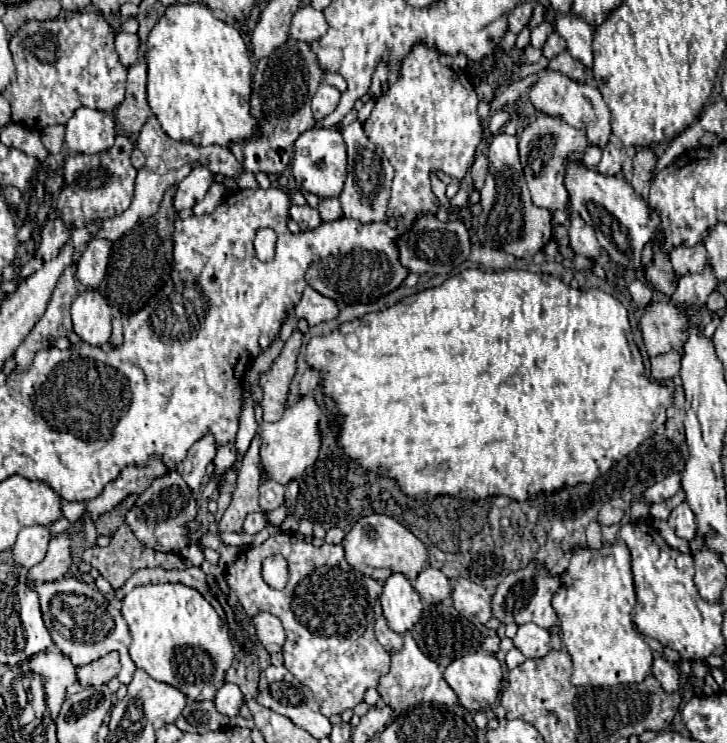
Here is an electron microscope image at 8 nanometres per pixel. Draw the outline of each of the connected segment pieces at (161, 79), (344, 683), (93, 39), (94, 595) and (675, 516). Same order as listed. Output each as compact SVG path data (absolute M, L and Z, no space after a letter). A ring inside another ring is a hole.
M191 3L169 5L165 15L153 27L147 39L147 101L159 119L163 131L177 141L189 141L195 145L221 145L245 143L259 137L259 121L251 115L249 97L253 83L253 63L247 45L237 29L219 21L209 7Z
M277 533L269 537L259 547L245 549L237 561L227 569L227 585L235 591L241 607L249 617L255 617L261 611L269 611L275 617L283 621L285 627L285 667L305 685L313 691L315 701L321 707L321 713L325 717L331 717L335 713L343 713L345 709L353 709L357 703L363 701L363 695L369 687L377 687L381 675L387 675L391 657L389 653L379 645L375 639L375 619L379 619L381 605L379 595L383 591L381 583L355 571L343 557L343 545L321 545L315 547L311 543L305 543L297 539L291 533ZM279 554L285 557L289 565L289 579L285 589L271 589L263 577L261 577L261 563L267 557Z
M79 11L73 13L69 19L27 21L11 37L11 53L17 67L17 79L3 91L3 97L11 103L13 121L41 133L45 127L67 123L67 119L71 119L71 115L79 107L91 107L111 113L125 99L127 79L127 67L119 63L119 55L115 51L113 41L115 41L113 27L93 11Z
M63 577L57 581L49 583L37 583L31 585L35 593L39 595L41 601L41 613L45 619L45 627L51 633L55 645L65 653L75 667L87 665L109 651L119 651L121 655L121 671L119 671L119 681L123 685L129 685L135 673L135 663L127 655L127 647L131 643L131 633L129 627L123 619L123 615L97 591L87 587L85 581L75 579L75 577Z
M685 501L671 511L667 523L677 533L677 537L687 539L687 541L691 541L697 533L697 519Z

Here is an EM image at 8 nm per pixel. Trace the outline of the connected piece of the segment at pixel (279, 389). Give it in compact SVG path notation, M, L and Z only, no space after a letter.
M295 329L293 335L287 339L281 355L275 359L271 371L267 371L261 377L264 392L261 402L263 421L279 421L285 411L287 391L289 391L289 383L295 375L295 359L301 349L301 343L303 343L303 333L299 329Z

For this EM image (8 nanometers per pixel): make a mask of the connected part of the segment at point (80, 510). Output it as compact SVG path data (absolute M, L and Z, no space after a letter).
M63 503L63 515L65 519L69 519L69 523L77 523L81 521L81 515L85 513L85 503Z

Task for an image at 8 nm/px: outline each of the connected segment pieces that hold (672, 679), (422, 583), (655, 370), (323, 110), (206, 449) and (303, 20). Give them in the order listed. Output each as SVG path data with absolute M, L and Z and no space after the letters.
M663 657L655 659L655 663L653 663L653 675L655 675L655 679L659 679L659 683L663 685L663 689L667 693L675 693L681 687L679 669L673 663L669 663L667 659L663 659Z
M425 567L411 585L419 593L419 597L429 605L441 603L451 597L451 581L443 575L443 571L433 567Z
M669 351L667 355L651 359L651 377L655 381L675 379L679 375L679 367L681 367L681 355L677 351Z
M321 85L321 87L317 89L317 93L313 95L313 101L311 101L315 121L319 121L319 119L323 119L325 115L333 113L335 107L337 107L337 103L339 103L339 97L341 97L341 93L337 91L337 87Z
M205 435L199 439L187 453L187 457L177 465L177 473L185 479L185 483L197 491L205 479L207 465L215 457L215 439L211 435Z
M311 5L301 7L291 23L291 37L297 41L317 41L319 37L323 37L327 33L327 21L325 15L317 9L313 9Z

